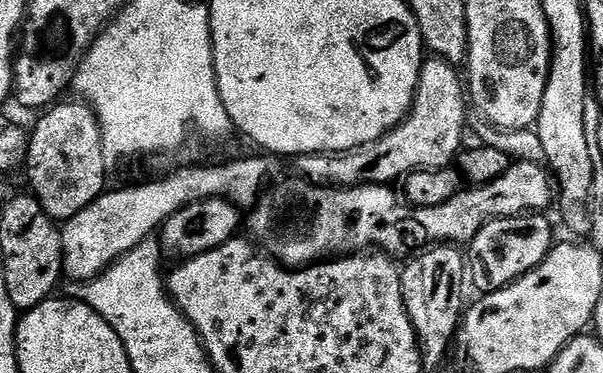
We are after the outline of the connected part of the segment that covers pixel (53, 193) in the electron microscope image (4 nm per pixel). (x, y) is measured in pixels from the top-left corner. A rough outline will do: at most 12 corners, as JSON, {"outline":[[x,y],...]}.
{"outline":[[87,102],[31,127],[31,193],[57,224],[105,193],[102,132]]}

